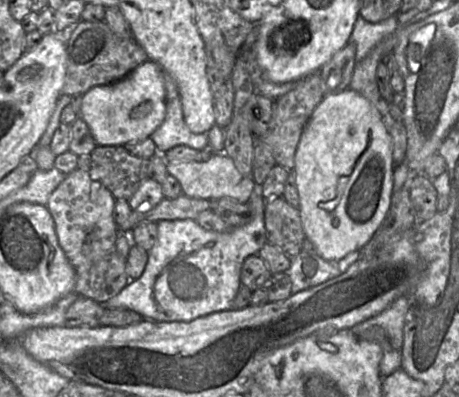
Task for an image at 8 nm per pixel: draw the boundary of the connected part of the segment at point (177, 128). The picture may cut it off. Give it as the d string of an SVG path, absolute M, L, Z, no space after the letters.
M161 69L166 89L166 116L151 135L157 152L164 154L173 147L185 145L199 151L209 151L206 133L195 134L186 125L177 83L173 76Z

